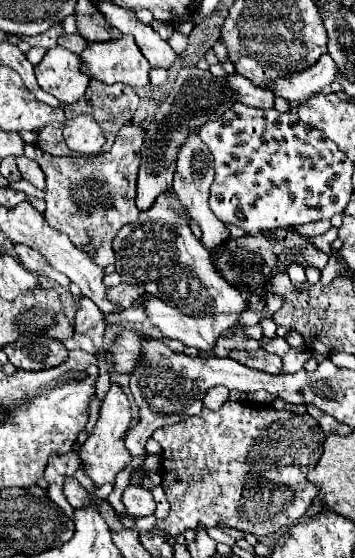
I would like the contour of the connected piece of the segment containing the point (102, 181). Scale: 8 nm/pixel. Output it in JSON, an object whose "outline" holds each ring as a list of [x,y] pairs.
{"outline":[[[125,124],[109,152],[95,156],[65,156],[57,158],[41,152],[33,144],[25,144],[25,154],[37,154],[37,162],[47,176],[45,184],[45,220],[65,232],[69,240],[81,248],[89,242],[109,246],[121,226],[135,222],[139,210],[135,206],[135,182],[141,162],[141,146],[145,132],[139,126]]]}

